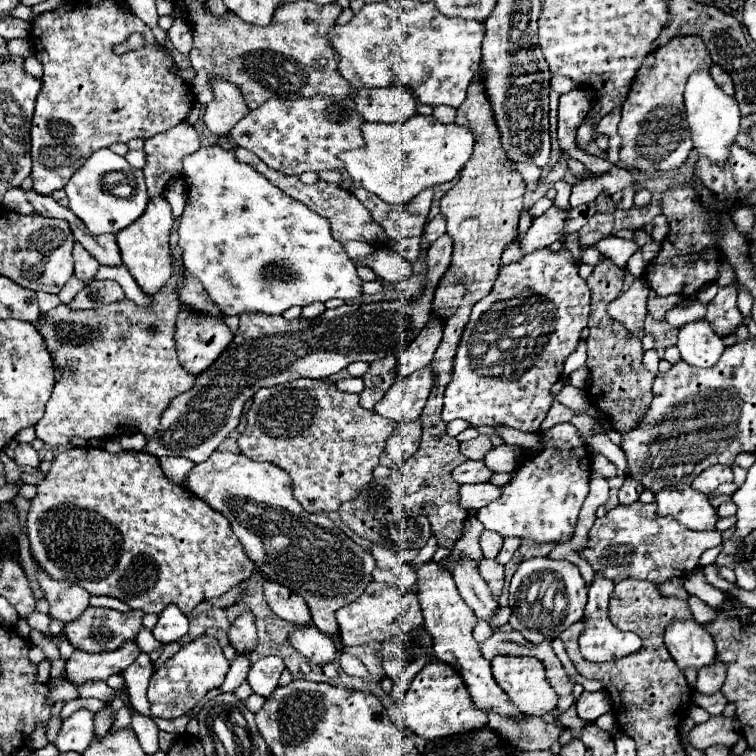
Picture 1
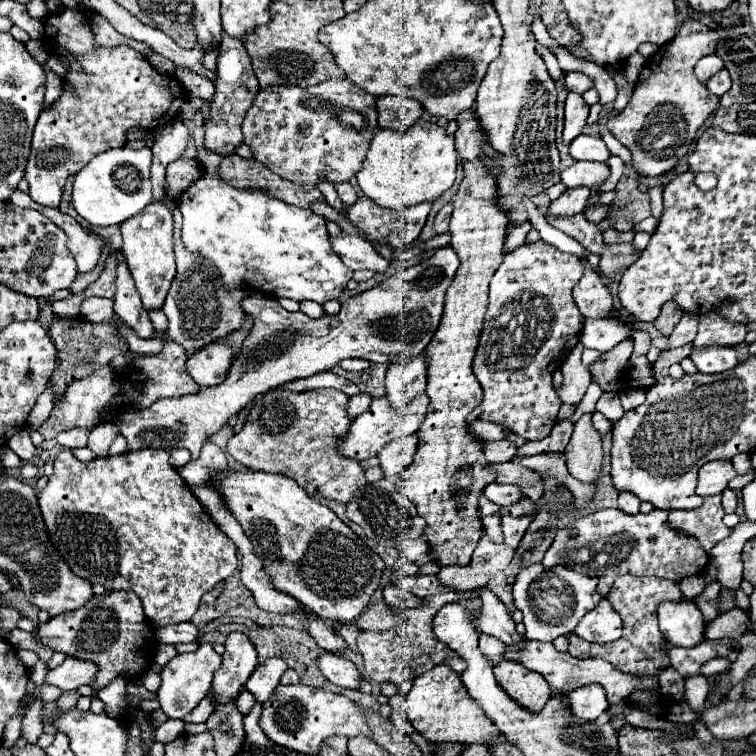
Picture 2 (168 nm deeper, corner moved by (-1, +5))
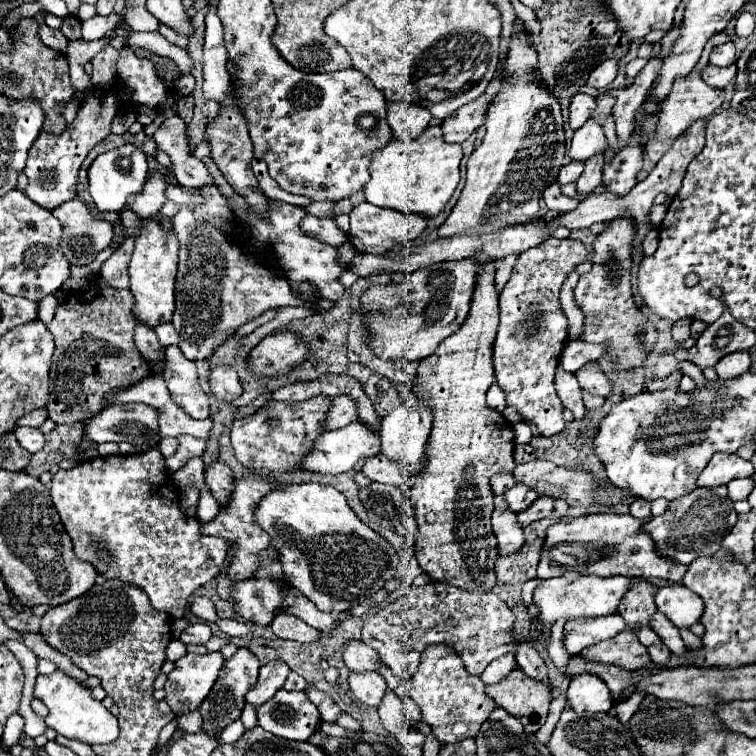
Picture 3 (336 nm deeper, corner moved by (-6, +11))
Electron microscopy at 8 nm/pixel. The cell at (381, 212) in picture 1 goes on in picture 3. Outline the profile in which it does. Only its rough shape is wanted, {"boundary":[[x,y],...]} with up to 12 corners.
{"boundary":[[364,201],[350,211],[350,243],[384,255],[420,237],[428,217]]}

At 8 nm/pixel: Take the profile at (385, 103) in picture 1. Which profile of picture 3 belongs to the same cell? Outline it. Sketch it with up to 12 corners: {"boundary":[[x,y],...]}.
{"boundary":[[388,103],[396,139],[412,141],[430,123],[426,107]]}

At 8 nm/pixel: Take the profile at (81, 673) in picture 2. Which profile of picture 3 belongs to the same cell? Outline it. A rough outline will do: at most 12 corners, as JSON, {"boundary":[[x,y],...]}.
{"boundary":[[62,671],[36,677],[46,725],[88,747],[118,739],[116,717]]}

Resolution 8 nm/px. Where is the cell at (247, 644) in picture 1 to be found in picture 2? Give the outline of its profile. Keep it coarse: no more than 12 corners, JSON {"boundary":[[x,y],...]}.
{"boundary":[[243,633],[225,641],[223,663],[213,675],[215,705],[237,699],[257,653]]}

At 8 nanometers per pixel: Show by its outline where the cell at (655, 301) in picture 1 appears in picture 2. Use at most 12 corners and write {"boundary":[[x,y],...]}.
{"boundary":[[675,301],[665,303],[661,315],[653,321],[669,337],[683,311]]}

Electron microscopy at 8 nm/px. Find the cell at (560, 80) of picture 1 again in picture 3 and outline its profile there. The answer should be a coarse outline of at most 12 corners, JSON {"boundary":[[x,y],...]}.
{"boundary":[[606,59],[586,79],[586,85],[604,89],[614,81],[618,63]]}

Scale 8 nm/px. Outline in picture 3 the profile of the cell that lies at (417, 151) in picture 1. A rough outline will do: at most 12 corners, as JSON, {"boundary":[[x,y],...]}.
{"boundary":[[428,125],[376,149],[366,201],[438,215],[462,145]]}

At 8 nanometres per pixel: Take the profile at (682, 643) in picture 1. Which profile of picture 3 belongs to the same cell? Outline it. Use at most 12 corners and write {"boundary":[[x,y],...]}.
{"boundary":[[684,585],[660,587],[656,607],[678,629],[700,621],[704,601]]}

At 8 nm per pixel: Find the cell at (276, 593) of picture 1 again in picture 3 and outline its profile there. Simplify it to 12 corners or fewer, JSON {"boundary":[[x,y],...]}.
{"boundary":[[350,639],[342,659],[350,671],[376,671],[378,653]]}

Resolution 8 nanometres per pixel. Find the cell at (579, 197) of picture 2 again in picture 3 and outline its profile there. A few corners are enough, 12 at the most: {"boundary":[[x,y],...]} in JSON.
{"boundary":[[602,153],[584,161],[576,181],[578,195],[590,195],[602,183]]}

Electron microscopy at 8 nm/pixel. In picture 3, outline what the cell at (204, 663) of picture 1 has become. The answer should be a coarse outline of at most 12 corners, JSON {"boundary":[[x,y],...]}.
{"boundary":[[220,651],[186,653],[166,681],[166,703],[190,713],[208,697]]}

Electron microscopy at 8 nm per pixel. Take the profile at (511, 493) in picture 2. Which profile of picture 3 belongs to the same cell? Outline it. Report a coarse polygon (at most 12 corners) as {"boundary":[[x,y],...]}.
{"boundary":[[516,483],[504,493],[514,513],[526,509],[538,497],[528,485]]}

